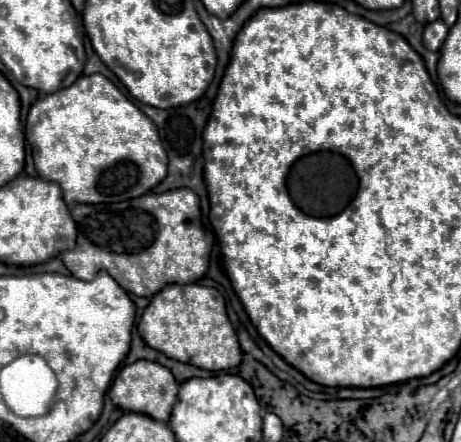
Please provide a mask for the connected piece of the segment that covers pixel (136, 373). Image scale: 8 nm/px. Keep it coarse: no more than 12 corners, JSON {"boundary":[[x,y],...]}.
{"boundary":[[160,363],[124,365],[110,399],[166,423],[178,383]]}

